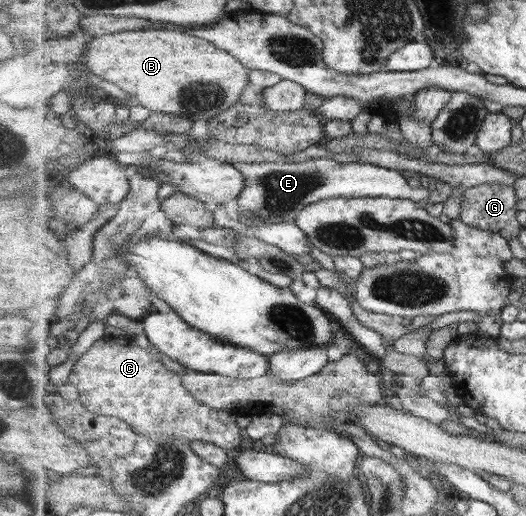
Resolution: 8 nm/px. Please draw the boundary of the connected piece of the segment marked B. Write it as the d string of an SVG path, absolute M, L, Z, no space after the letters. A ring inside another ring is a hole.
M180 28L122 31L93 38L85 51L84 66L99 78L115 84L123 92L127 91L133 103L151 109L152 113L169 113L191 120L209 121L231 109L237 101L241 101L241 94L252 78L233 54Z

